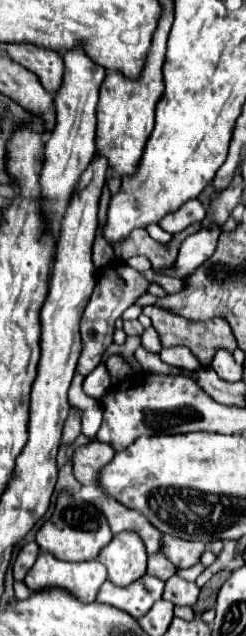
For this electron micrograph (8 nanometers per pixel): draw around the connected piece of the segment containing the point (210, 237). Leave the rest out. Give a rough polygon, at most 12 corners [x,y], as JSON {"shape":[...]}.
{"shape":[[211,218],[183,240],[175,268],[185,278],[215,252],[221,230]]}

